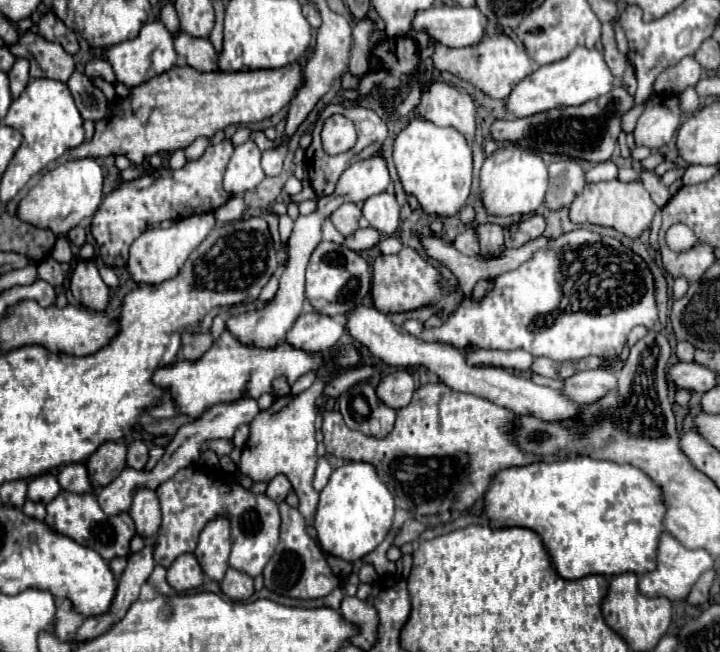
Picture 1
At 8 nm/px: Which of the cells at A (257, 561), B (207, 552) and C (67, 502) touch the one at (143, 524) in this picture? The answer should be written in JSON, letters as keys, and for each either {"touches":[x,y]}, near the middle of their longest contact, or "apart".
{"A":{"touches":[160,513]},"B":"apart","C":{"touches":[132,521]}}

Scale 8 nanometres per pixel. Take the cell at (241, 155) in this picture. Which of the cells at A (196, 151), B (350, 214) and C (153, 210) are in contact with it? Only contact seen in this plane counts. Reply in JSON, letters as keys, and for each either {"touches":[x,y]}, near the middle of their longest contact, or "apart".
{"A":"apart","B":"apart","C":{"touches":[224,174]}}

